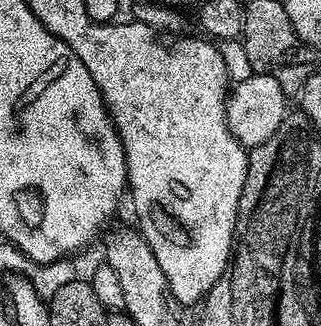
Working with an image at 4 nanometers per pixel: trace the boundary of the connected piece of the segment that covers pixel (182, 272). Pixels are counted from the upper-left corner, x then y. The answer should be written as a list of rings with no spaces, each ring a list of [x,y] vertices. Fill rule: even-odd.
[[[88,19],[88,23],[74,33],[66,35],[68,47],[88,67],[88,75],[96,83],[100,91],[102,101],[106,104],[106,111],[114,120],[116,131],[120,135],[120,143],[124,147],[126,156],[126,180],[128,182],[128,197],[134,200],[134,213],[138,216],[137,228],[140,230],[142,238],[152,247],[152,255],[156,255],[156,263],[160,263],[160,271],[164,271],[168,293],[175,302],[182,305],[197,306],[205,298],[205,295],[212,286],[220,279],[230,260],[230,254],[234,247],[234,224],[238,218],[238,204],[240,195],[244,191],[244,179],[248,171],[247,146],[242,145],[232,135],[232,131],[226,122],[226,98],[228,96],[228,78],[221,48],[213,40],[198,37],[186,37],[187,35],[175,35],[173,32],[159,31],[151,25],[133,19],[127,20],[127,25],[119,23],[96,23]]]

